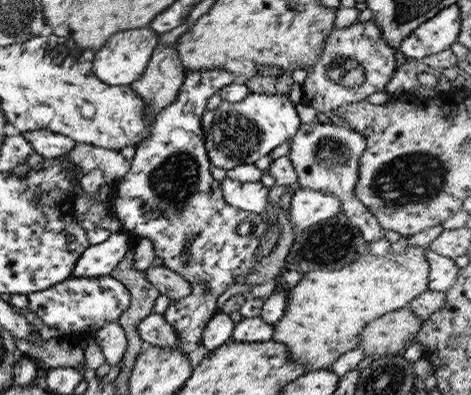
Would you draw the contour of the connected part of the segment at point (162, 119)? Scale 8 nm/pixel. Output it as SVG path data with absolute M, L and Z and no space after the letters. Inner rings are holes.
M222 70L186 73L175 104L157 114L151 126L150 138L142 140L135 147L136 152L130 164L130 171L114 183L111 191L114 199L109 209L109 218L118 218L127 234L132 233L152 239L154 253L162 259L162 264L181 274L190 283L188 296L180 300L171 300L168 310L162 316L178 331L182 346L191 348L201 343L204 328L218 312L218 297L252 271L252 267L256 264L256 249L260 245L260 239L270 232L270 223L261 214L250 214L244 209L228 204L223 196L221 184L211 174L213 166L206 151L204 129L200 128L200 121L207 112L205 105L208 99L233 81L230 72ZM155 209L161 211L160 215L154 214ZM244 220L256 226L255 232L247 236L237 233L237 226Z

